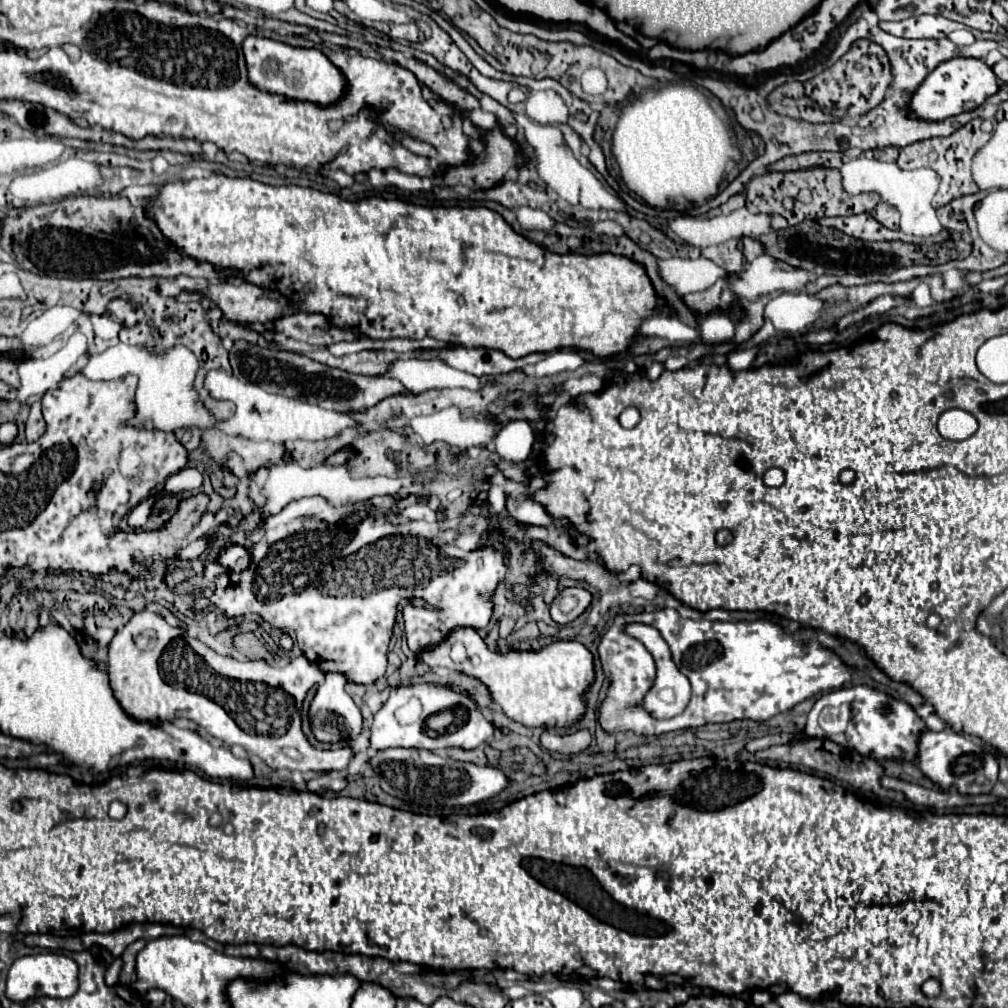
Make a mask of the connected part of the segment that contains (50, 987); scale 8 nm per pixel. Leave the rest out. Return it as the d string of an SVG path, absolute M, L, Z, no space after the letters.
M38 953L18 957L6 979L6 997L12 1001L28 1001L32 997L70 997L78 991L78 965L62 953Z

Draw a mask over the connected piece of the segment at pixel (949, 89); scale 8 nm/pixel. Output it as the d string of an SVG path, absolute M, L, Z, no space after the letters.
M954 57L950 61L940 63L918 87L910 101L912 117L926 119L926 121L942 121L948 117L954 117L958 113L972 111L978 105L982 105L990 95L994 95L1000 89L998 77L994 75L992 67L986 65L982 59L974 57Z

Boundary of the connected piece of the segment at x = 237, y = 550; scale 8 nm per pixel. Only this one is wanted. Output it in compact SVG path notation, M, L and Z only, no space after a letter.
M228 545L220 551L220 555L216 557L216 561L226 567L228 571L244 571L246 567L250 567L250 551L244 545Z

